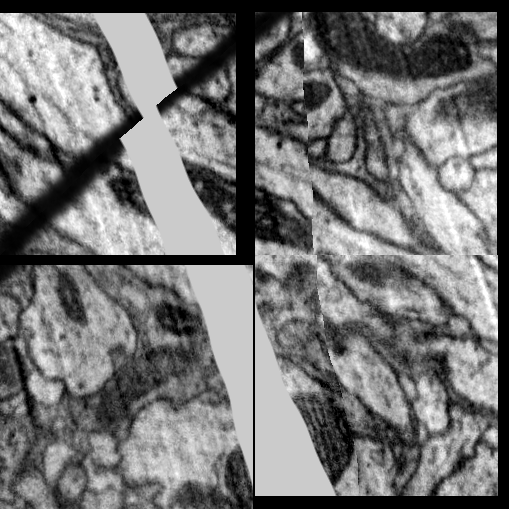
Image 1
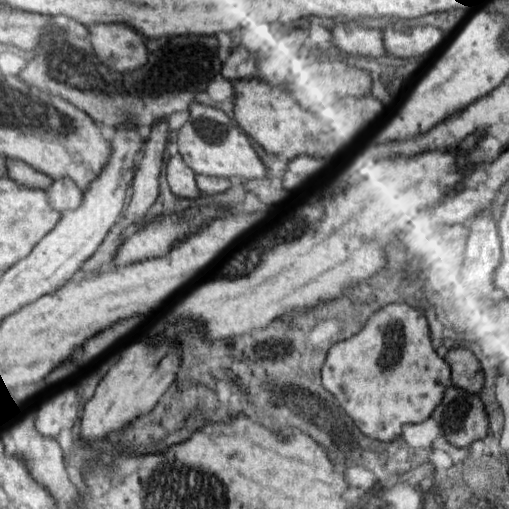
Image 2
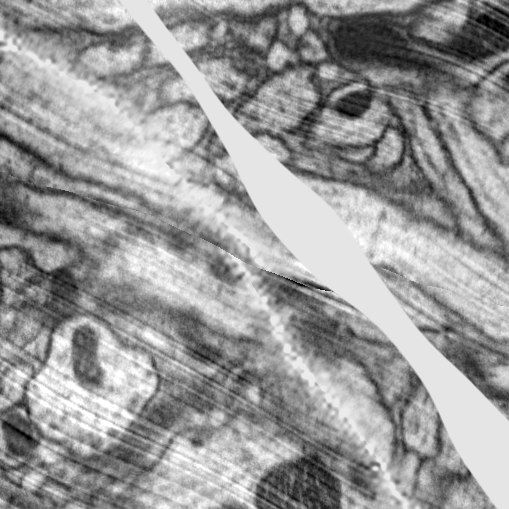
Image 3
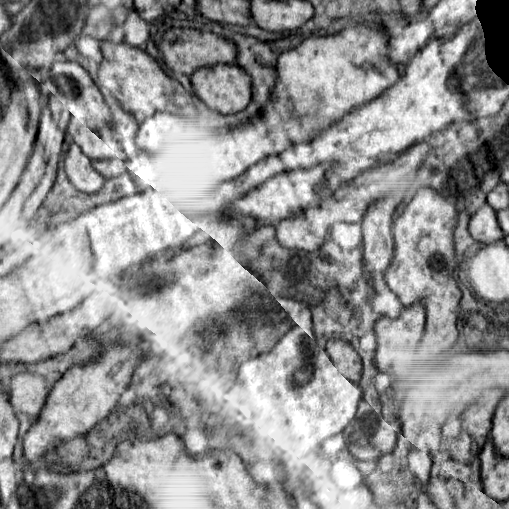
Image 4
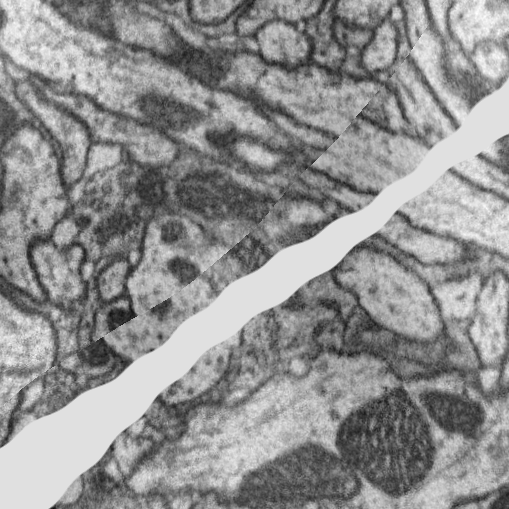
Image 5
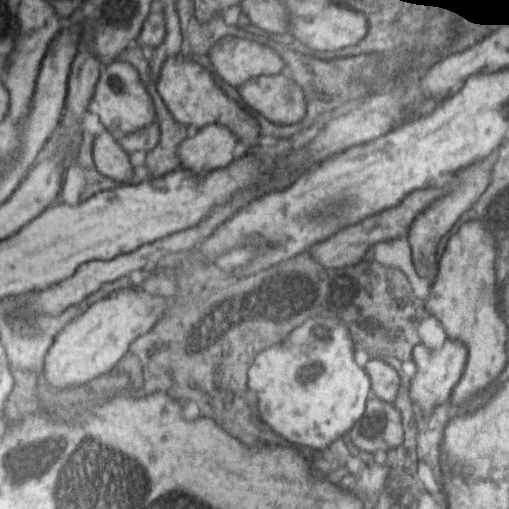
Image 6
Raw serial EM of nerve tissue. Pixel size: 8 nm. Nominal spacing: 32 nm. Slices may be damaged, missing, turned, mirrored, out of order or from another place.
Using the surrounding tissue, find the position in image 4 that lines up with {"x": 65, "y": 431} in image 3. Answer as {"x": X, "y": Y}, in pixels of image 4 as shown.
{"x": 319, "y": 428}

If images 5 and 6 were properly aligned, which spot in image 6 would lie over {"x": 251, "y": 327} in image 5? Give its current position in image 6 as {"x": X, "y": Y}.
{"x": 238, "y": 369}

